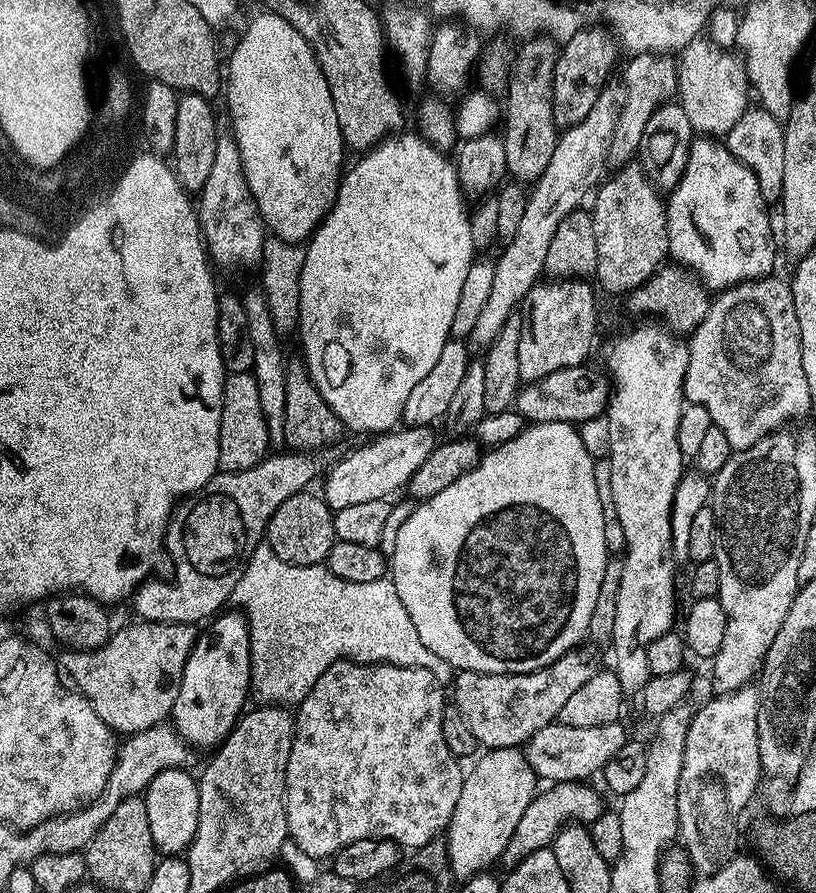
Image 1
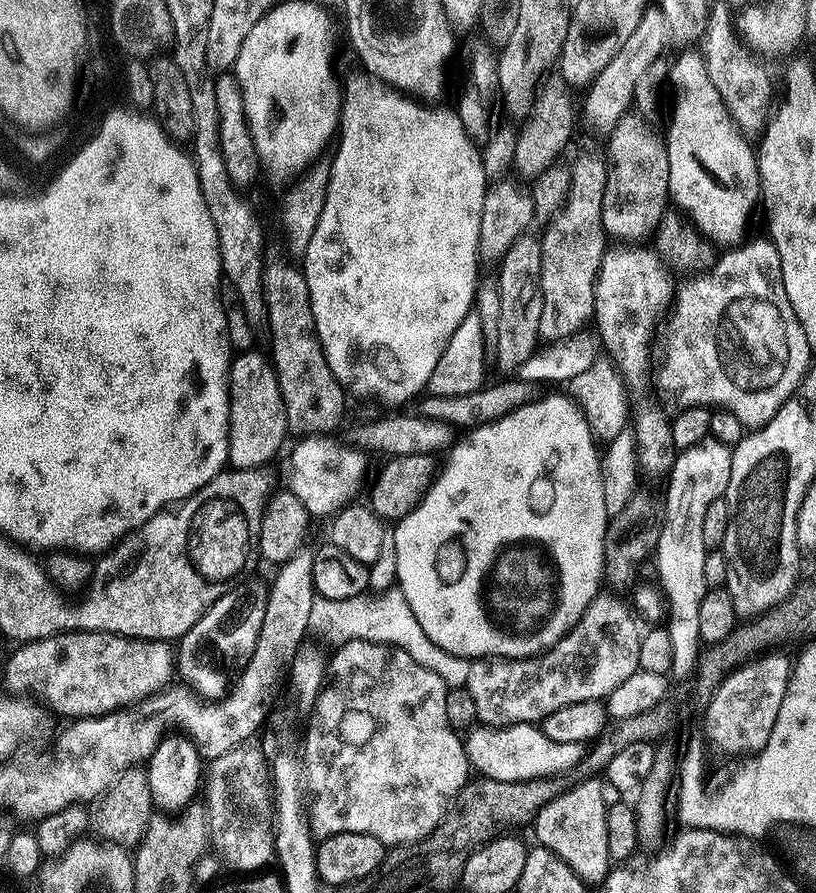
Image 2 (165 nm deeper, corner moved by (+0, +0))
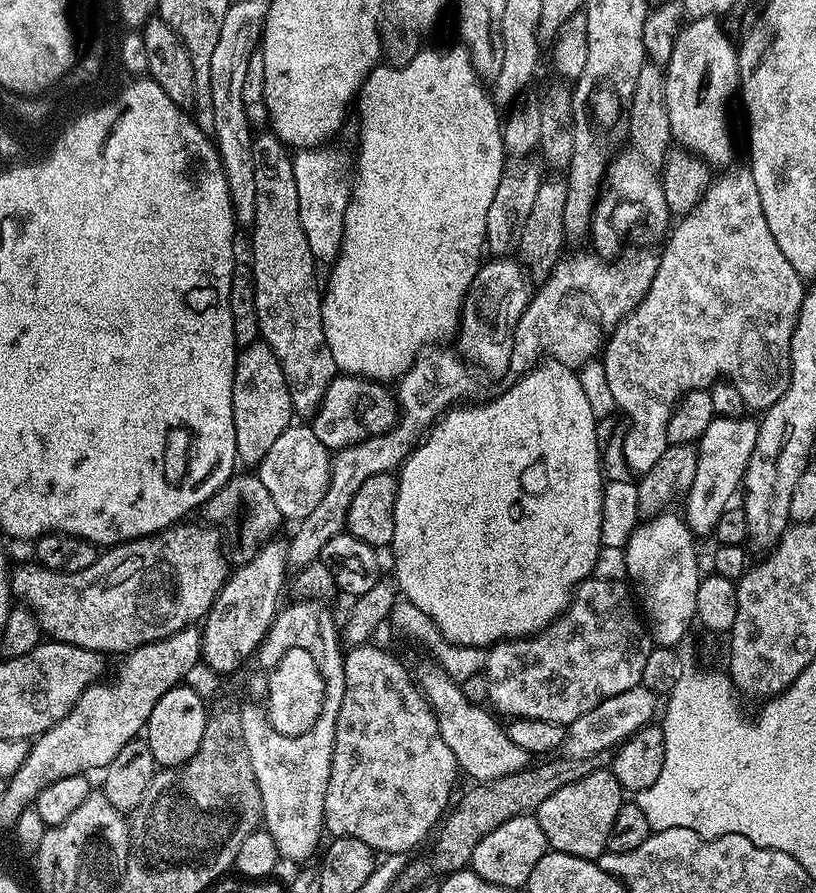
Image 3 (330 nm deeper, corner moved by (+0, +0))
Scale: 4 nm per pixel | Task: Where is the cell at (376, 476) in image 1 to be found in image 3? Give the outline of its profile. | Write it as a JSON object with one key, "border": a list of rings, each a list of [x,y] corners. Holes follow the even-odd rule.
{"border":[[[304,422],[293,423],[282,434],[270,450],[266,450],[266,458],[262,458],[258,465],[258,475],[274,504],[278,506],[281,517],[299,522],[318,506],[328,485],[329,474],[332,472],[332,456],[330,449],[316,432]],[[300,423],[300,424],[299,424]]]}

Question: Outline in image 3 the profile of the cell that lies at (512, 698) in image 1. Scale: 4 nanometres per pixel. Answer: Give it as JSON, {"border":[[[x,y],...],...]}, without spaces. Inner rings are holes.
{"border":[[[599,574],[593,575],[575,588],[567,608],[542,631],[531,636],[498,640],[491,645],[487,649],[488,661],[482,673],[488,684],[487,703],[497,713],[505,712],[508,718],[521,716],[567,726],[582,714],[594,710],[594,706],[606,698],[637,687],[642,681],[642,670],[646,666],[646,658],[652,653],[654,641],[634,603],[629,585],[621,580],[603,580]]]}

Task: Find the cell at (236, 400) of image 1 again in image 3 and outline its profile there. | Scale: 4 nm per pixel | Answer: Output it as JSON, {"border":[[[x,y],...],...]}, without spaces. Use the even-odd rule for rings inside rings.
{"border":[[[263,342],[245,344],[236,353],[236,369],[232,379],[232,409],[234,410],[234,442],[236,454],[252,466],[266,458],[266,450],[274,446],[278,434],[293,423],[294,413],[290,402],[290,390],[282,374],[282,366]]]}

